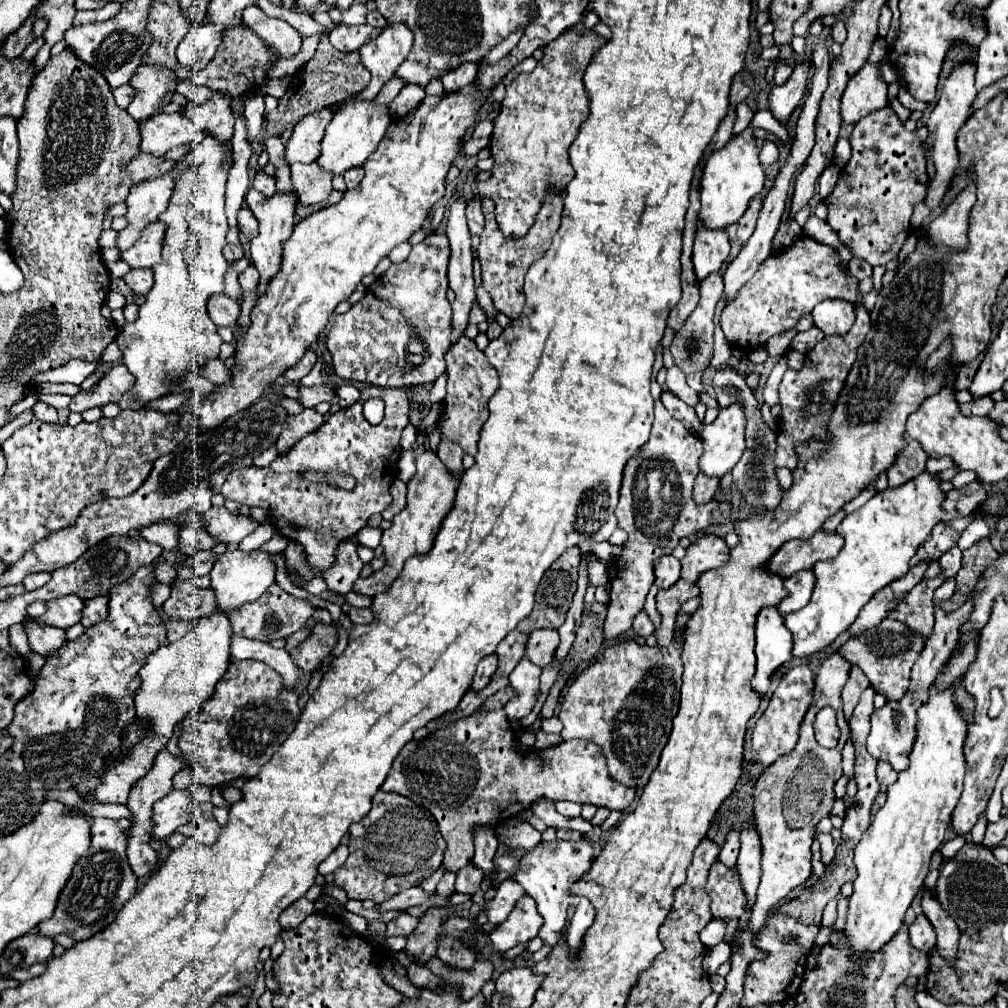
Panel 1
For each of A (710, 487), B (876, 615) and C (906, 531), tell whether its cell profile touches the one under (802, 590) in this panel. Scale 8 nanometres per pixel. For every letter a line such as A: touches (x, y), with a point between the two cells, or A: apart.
A: apart
B: apart
C: touches (810, 596)

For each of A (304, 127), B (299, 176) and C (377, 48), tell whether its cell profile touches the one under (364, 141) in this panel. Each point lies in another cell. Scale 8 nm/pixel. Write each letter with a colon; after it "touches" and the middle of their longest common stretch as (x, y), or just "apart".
A: touches (322, 137)
B: touches (324, 168)
C: touches (364, 99)

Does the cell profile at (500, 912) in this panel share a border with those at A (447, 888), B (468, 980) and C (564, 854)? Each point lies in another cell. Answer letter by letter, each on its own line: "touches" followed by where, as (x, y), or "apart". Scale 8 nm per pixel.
A: apart
B: apart
C: touches (519, 884)

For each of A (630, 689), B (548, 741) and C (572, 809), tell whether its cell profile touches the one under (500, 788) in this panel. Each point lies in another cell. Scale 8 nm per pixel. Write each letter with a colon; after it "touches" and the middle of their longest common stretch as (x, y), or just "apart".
A: touches (605, 758)
B: touches (549, 747)
C: touches (569, 801)

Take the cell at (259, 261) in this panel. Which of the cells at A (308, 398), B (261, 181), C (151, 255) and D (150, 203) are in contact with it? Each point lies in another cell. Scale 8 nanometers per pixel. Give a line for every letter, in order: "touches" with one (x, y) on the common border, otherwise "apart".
A: apart
B: touches (263, 195)
C: apart
D: apart

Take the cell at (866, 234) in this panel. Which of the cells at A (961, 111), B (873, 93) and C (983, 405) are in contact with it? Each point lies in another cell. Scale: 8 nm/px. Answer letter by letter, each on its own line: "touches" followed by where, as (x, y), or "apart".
A: touches (923, 149)
B: touches (870, 114)
C: apart

